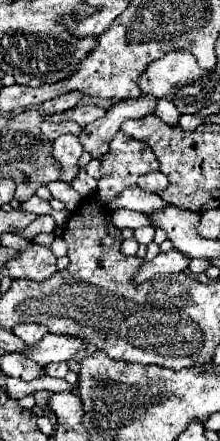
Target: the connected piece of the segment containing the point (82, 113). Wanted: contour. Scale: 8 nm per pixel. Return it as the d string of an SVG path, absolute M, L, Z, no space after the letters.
M80 105L80 107L74 107L74 109L64 111L64 115L44 115L44 121L54 121L54 123L58 123L58 121L70 121L70 119L72 119L72 121L76 121L78 125L86 127L86 125L94 123L96 119L100 119L100 117L104 117L104 115L106 115L106 111L100 109L100 107Z

